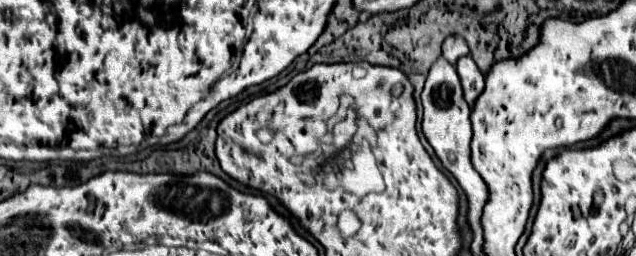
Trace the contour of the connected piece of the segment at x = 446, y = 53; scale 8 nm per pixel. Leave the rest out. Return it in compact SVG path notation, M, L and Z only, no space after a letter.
M448 36L442 44L442 56L450 62L450 64L456 64L458 58L462 56L468 56L468 46L464 42L462 36Z

